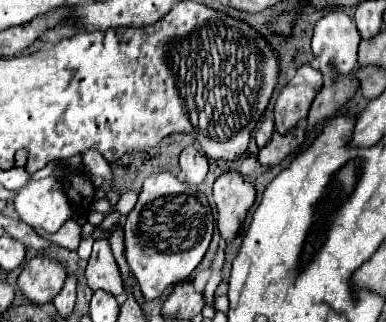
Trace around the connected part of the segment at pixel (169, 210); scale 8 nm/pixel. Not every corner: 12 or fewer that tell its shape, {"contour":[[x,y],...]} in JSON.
{"contour":[[171,172],[145,180],[125,256],[145,300],[189,278],[213,214]]}

